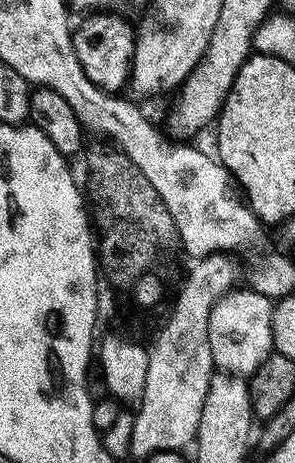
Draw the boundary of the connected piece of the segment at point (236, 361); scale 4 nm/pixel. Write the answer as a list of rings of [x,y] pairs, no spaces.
[[[231,289],[219,295],[208,317],[208,337],[214,366],[227,375],[249,377],[274,351],[272,313],[274,303],[268,297],[249,289]]]

